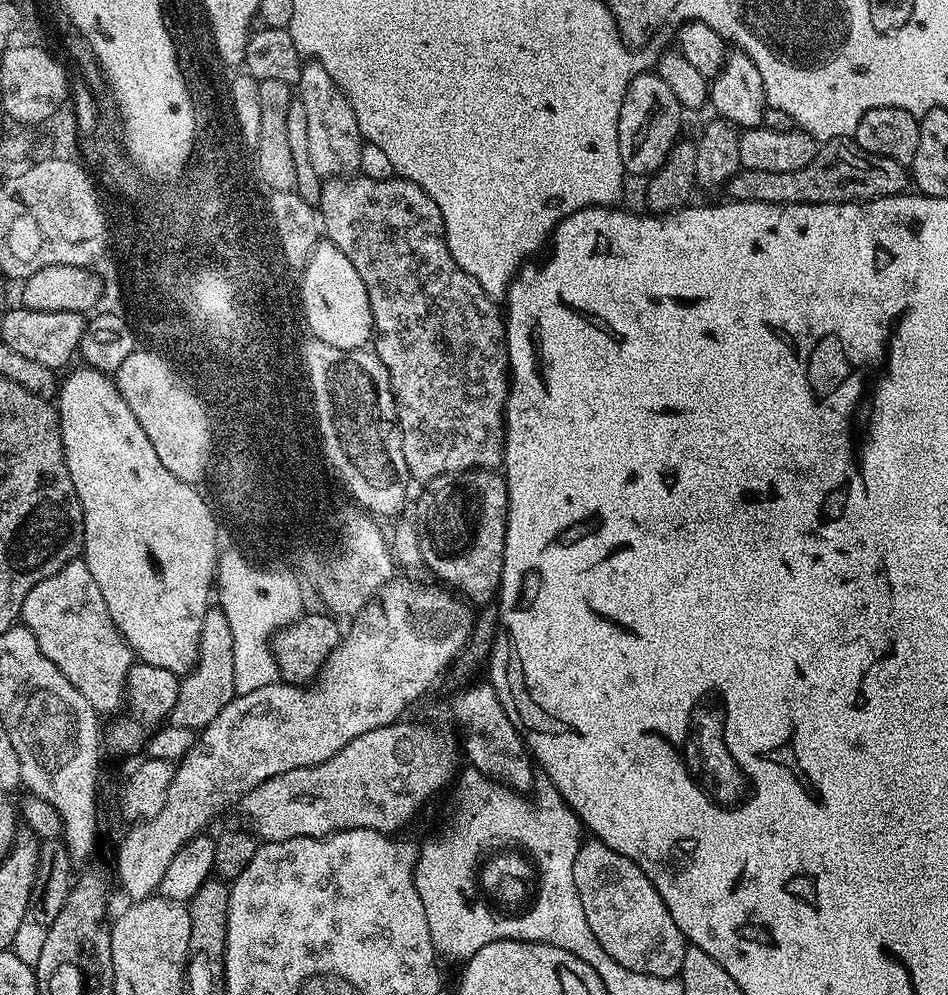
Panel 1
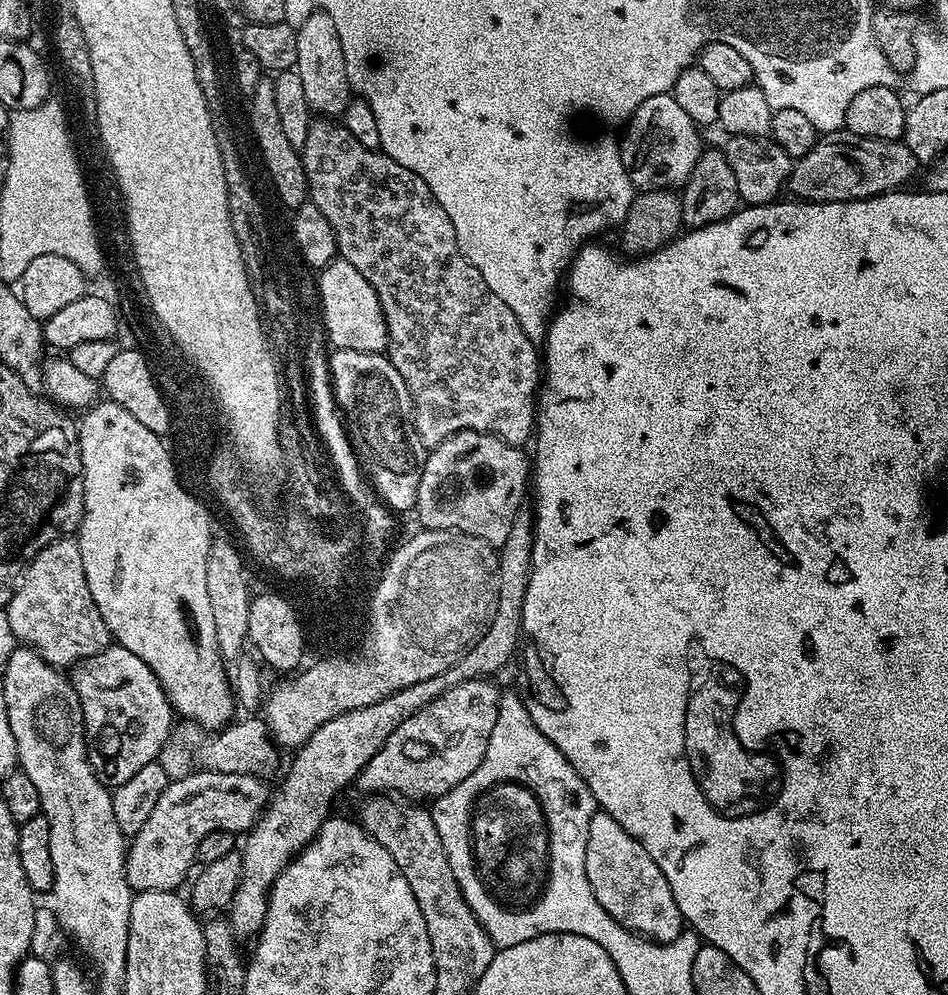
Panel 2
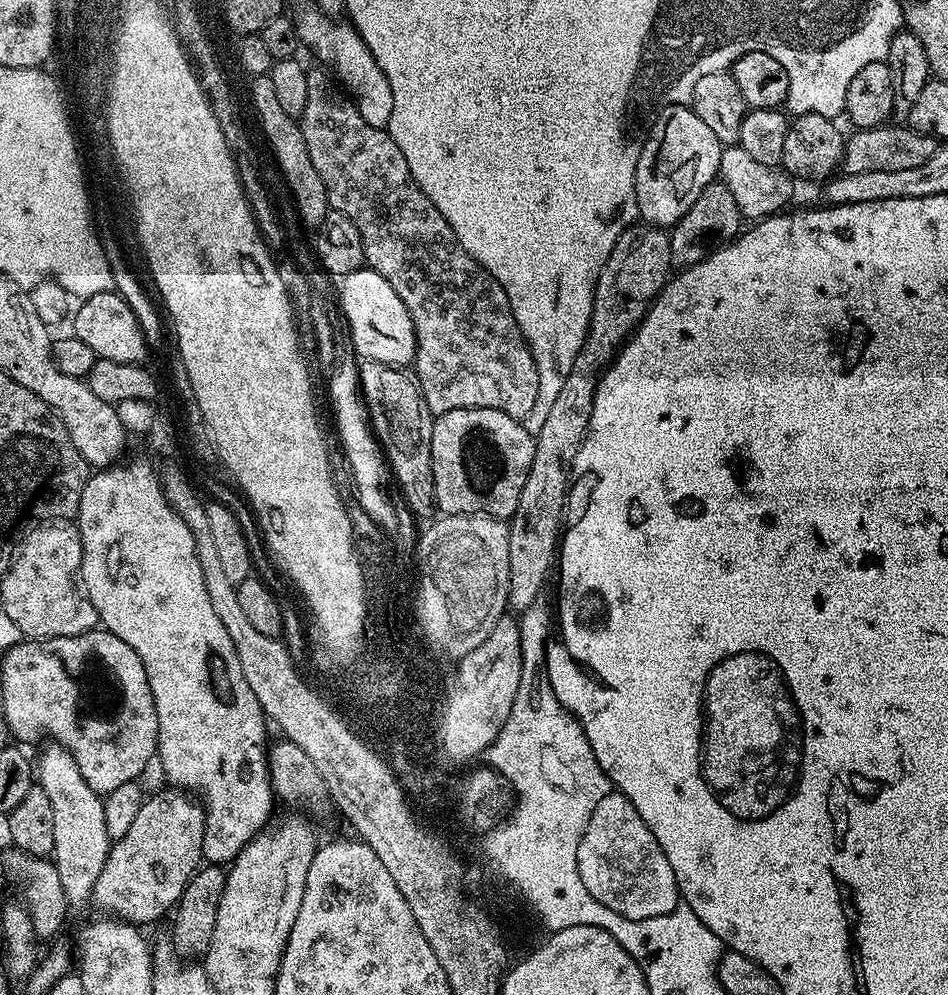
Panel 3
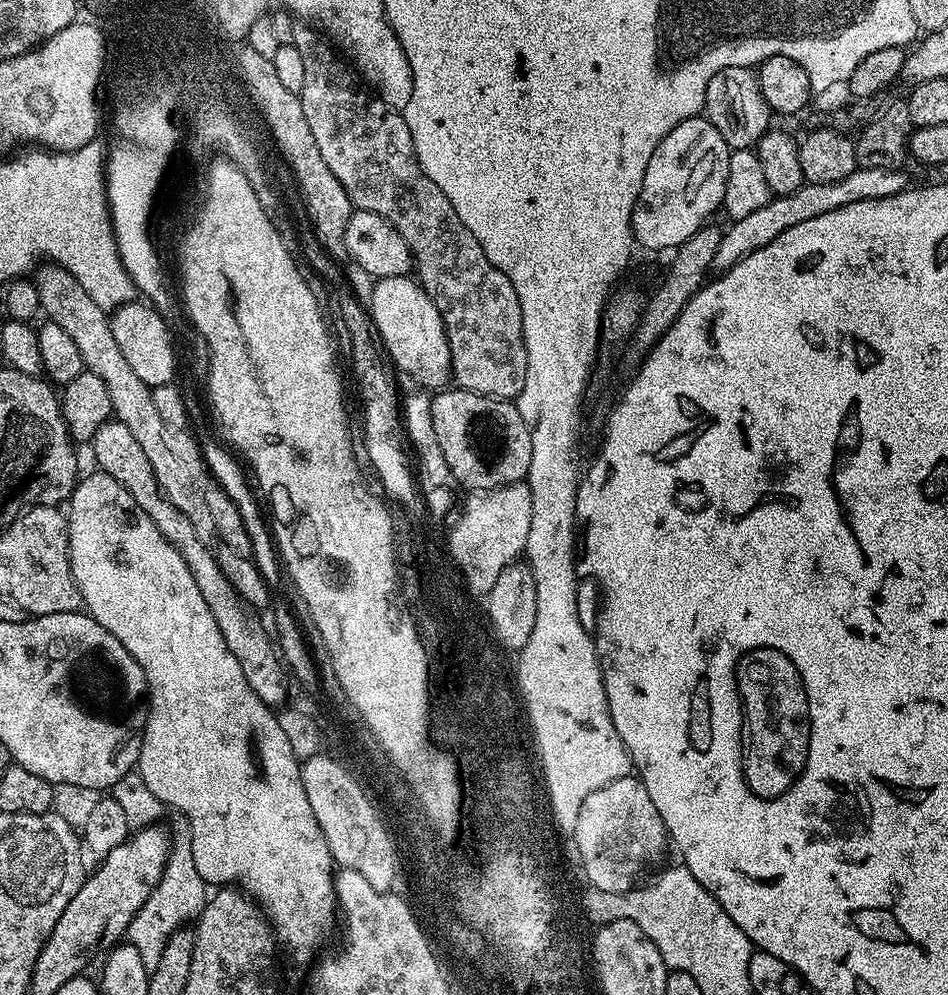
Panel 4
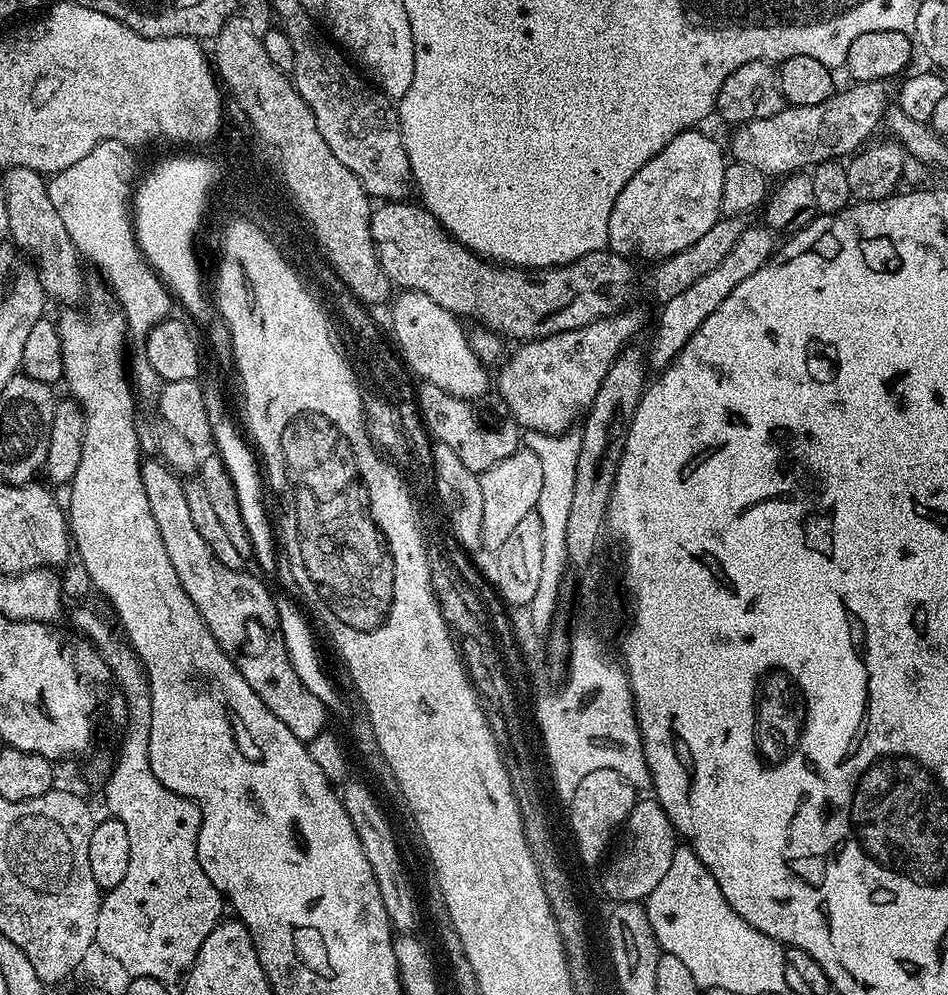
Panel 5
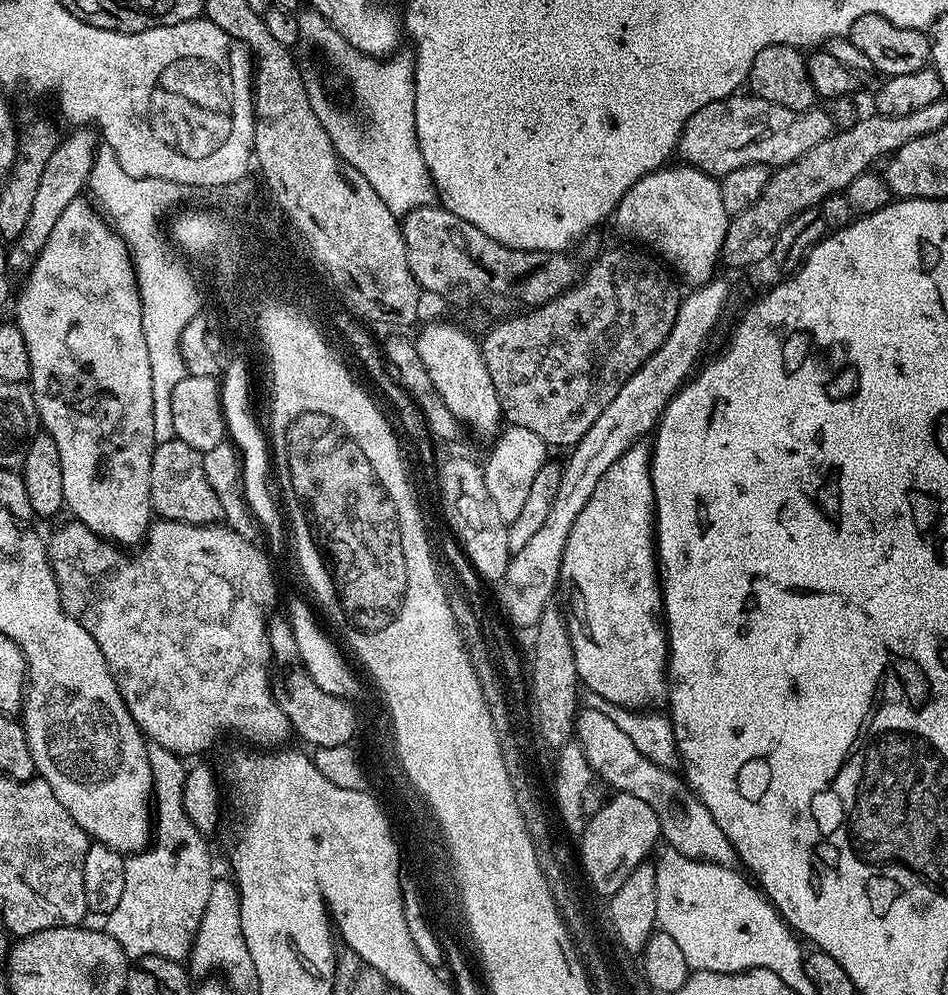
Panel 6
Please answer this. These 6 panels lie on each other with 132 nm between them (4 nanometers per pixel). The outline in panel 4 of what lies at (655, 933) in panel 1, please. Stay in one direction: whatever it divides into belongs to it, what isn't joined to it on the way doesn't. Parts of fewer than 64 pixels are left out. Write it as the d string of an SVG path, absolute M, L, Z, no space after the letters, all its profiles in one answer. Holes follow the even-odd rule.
M635 775L623 776L594 790L582 810L578 810L576 830L588 874L600 888L627 888L632 880L641 881L643 872L660 856L660 847L666 844L664 823L650 802L650 793Z

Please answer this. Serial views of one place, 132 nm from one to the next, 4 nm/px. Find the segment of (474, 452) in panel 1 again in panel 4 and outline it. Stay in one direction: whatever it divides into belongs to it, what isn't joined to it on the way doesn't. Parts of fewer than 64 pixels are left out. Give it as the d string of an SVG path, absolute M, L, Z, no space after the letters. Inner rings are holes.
M296 22L293 28L292 44L298 50L306 70L302 90L298 93L302 111L306 113L306 122L314 133L314 142L318 142L318 151L322 153L326 166L330 166L330 174L342 182L346 194L352 199L353 209L380 215L405 240L414 261L415 279L434 306L438 306L438 314L442 316L450 346L452 380L468 392L494 396L498 400L512 400L526 382L526 346L522 330L522 306L510 278L506 278L502 270L488 261L482 246L478 246L478 238L474 238L474 234L462 226L462 218L454 214L450 198L446 198L446 194L442 194L442 190L438 190L438 186L434 186L434 182L430 182L422 170L410 138L410 126L406 126L403 115L386 101L372 94L367 96L362 89L356 88L348 73L349 65L315 27Z

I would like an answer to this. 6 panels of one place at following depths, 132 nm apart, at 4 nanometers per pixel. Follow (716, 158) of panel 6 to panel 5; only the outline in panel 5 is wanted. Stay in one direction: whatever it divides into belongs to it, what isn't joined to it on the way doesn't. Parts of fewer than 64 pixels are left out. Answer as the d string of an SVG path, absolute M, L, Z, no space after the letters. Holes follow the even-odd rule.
M862 80L850 89L833 92L830 98L826 98L826 102L818 102L818 106L798 106L797 108L786 106L781 112L770 118L758 118L748 124L739 125L733 131L736 133L732 136L731 159L754 166L758 170L762 170L769 178L783 178L797 170L804 170L824 161L851 157L867 141L864 139L879 124L881 127L890 107L888 87L890 84L887 80Z

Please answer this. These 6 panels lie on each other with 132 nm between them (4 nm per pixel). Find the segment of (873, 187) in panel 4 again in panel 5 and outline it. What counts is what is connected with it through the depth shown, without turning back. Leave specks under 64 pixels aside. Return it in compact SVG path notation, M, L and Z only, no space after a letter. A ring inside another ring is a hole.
M767 226L759 227L745 227L742 238L734 246L734 250L730 250L730 254L726 254L726 258L722 258L722 262L718 262L718 266L714 266L710 274L698 278L698 282L694 282L694 286L689 286L687 290L682 290L682 294L663 301L661 308L664 309L660 312L656 337L652 340L652 349L649 347L646 352L646 360L651 367L653 364L656 370L667 368L672 359L688 345L694 330L698 330L698 326L702 326L702 322L706 322L706 318L714 314L714 310L718 310L722 302L726 302L730 290L734 290L734 286L742 282L742 278L750 278L750 274L754 274L754 270L761 268L775 253L778 247L777 233Z

